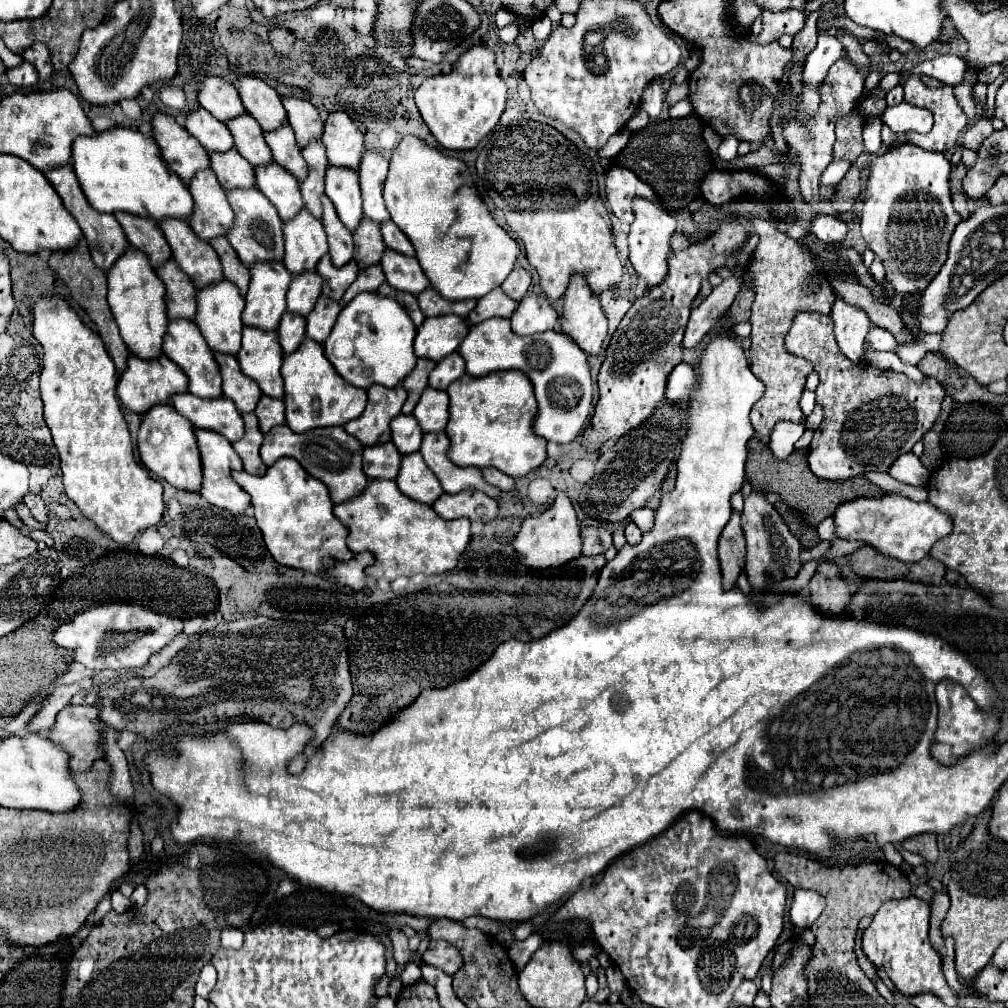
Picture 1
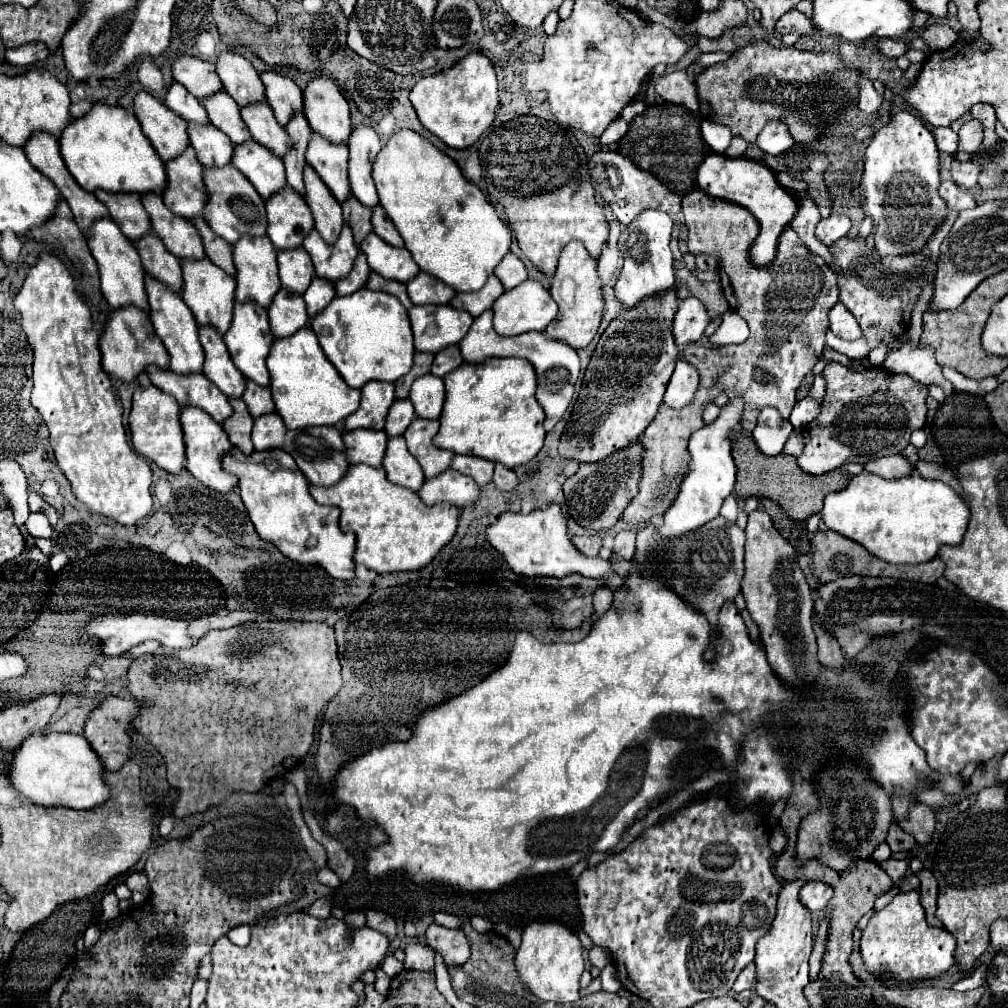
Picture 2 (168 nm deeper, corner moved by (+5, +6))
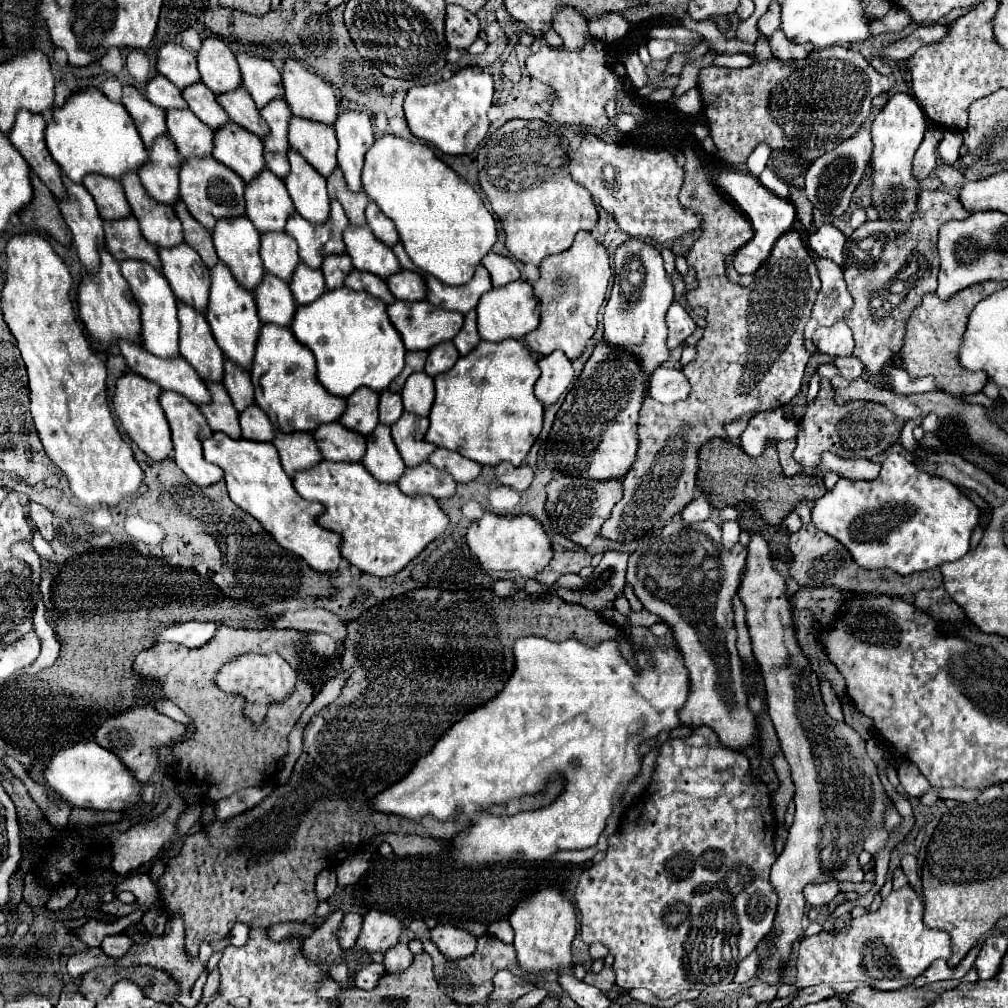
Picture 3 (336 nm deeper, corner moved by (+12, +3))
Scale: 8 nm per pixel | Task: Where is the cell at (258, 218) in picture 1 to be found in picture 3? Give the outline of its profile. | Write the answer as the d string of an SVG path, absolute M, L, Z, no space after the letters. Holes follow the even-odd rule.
M194 157L180 165L180 199L186 203L192 217L208 231L212 231L222 217L244 215L244 185L246 183L232 169L214 157Z

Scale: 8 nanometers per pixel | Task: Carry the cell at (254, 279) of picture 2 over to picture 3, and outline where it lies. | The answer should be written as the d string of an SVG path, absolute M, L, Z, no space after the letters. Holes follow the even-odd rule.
M230 217L216 223L212 231L218 257L230 267L240 285L254 291L264 277L262 259L258 253L260 233L248 217Z

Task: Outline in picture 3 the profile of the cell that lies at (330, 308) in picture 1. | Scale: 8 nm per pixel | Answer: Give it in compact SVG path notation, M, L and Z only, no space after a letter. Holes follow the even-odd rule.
M300 263L294 269L290 289L292 289L292 295L294 295L298 305L308 305L308 303L316 301L326 291L322 271L320 269L308 269L308 265Z

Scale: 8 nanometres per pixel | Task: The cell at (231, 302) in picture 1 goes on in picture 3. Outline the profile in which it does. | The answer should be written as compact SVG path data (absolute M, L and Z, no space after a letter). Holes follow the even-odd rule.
M186 243L176 249L158 249L162 261L162 273L168 279L174 295L196 311L206 313L210 295L210 271L200 261L200 255Z

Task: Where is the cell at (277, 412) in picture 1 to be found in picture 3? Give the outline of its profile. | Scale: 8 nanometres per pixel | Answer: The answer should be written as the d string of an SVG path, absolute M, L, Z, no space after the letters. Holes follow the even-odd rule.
M224 357L224 387L236 407L236 411L244 411L248 405L254 403L254 389L250 381L250 373Z

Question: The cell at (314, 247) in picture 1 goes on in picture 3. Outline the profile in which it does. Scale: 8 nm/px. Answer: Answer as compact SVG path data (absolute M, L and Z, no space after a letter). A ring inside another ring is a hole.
M262 169L244 189L246 217L260 233L284 231L286 219L294 213L294 203L280 177Z

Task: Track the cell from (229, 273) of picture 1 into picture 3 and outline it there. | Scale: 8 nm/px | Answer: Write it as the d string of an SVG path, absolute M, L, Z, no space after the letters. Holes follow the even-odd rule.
M178 199L174 203L174 211L178 215L178 219L182 221L182 227L184 227L184 241L196 249L196 253L202 257L202 261L206 263L206 267L212 267L216 261L218 261L218 255L216 255L216 249L214 249L214 243L212 243L212 233L208 229L204 229L186 209L186 205Z

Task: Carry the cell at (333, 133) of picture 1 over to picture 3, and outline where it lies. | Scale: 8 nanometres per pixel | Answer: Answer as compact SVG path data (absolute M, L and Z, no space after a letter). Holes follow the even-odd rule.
M292 57L284 61L280 75L284 85L284 101L288 103L292 115L334 125L338 115L338 101L330 83L302 67Z

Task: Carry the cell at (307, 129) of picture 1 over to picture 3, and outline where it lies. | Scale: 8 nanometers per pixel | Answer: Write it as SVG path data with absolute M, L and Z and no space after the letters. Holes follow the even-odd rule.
M238 51L236 61L240 65L242 85L252 95L258 109L262 109L274 97L284 97L280 71L272 65L272 61L246 51Z

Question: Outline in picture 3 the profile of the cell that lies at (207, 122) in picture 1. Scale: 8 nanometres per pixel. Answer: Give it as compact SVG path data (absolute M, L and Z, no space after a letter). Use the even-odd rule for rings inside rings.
M154 75L146 87L144 93L148 97L148 101L152 101L154 105L162 107L162 109L184 109L188 107L186 101L182 99L180 89L176 89L176 85L172 85L164 75Z

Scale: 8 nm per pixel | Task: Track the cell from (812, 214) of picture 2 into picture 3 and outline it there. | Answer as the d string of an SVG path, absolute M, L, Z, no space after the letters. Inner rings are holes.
M812 255L812 257L818 267L822 287L818 291L818 299L812 307L812 315L804 331L806 339L812 339L812 333L816 331L816 327L822 327L822 325L830 327L838 319L844 319L852 309L852 297L846 289L842 269L828 259L820 259L818 255Z

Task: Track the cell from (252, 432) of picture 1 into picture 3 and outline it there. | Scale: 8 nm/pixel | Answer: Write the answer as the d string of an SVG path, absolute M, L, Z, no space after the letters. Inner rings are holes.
M206 381L208 391L212 395L212 401L208 405L200 405L200 411L204 413L208 425L212 431L222 431L232 439L240 439L240 423L238 423L238 413L224 389L222 383Z

